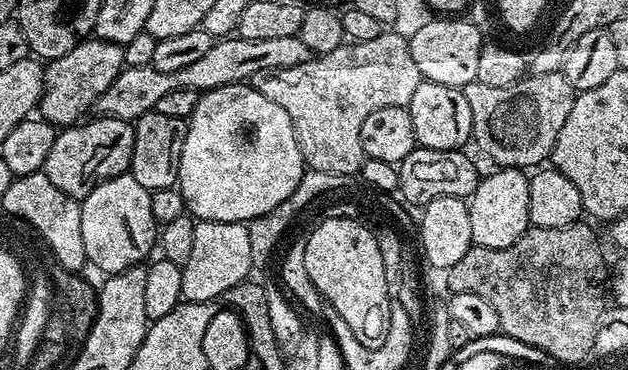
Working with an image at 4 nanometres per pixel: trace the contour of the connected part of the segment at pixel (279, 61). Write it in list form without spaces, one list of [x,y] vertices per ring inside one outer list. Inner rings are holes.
[[[298,35],[293,37],[269,37],[266,41],[249,41],[238,37],[224,37],[212,42],[205,53],[193,65],[186,69],[177,69],[177,73],[161,73],[152,67],[124,66],[122,73],[101,93],[97,104],[100,116],[109,119],[125,119],[134,121],[146,111],[154,111],[157,101],[165,97],[165,93],[173,93],[178,87],[190,91],[212,91],[230,83],[250,81],[258,71],[265,69],[289,69],[293,65],[301,65],[312,58],[311,51]]]

